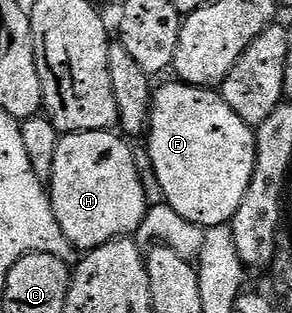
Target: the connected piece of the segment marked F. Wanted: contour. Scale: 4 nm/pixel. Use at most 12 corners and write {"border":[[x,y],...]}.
{"border":[[156,86],[145,132],[166,206],[230,224],[255,131],[218,90]]}

